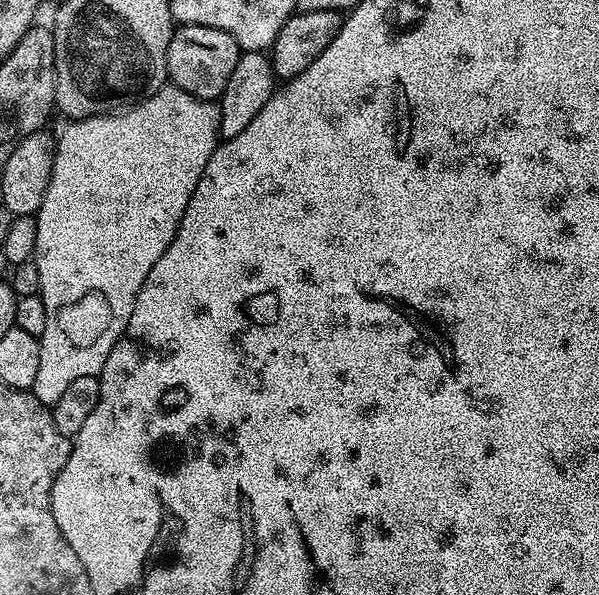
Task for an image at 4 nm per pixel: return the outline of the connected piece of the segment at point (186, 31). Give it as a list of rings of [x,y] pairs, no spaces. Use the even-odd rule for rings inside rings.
[[[197,24],[177,27],[168,47],[168,80],[199,100],[215,101],[226,90],[226,82],[230,82],[230,74],[234,74],[234,66],[238,66],[241,51],[229,32]]]

